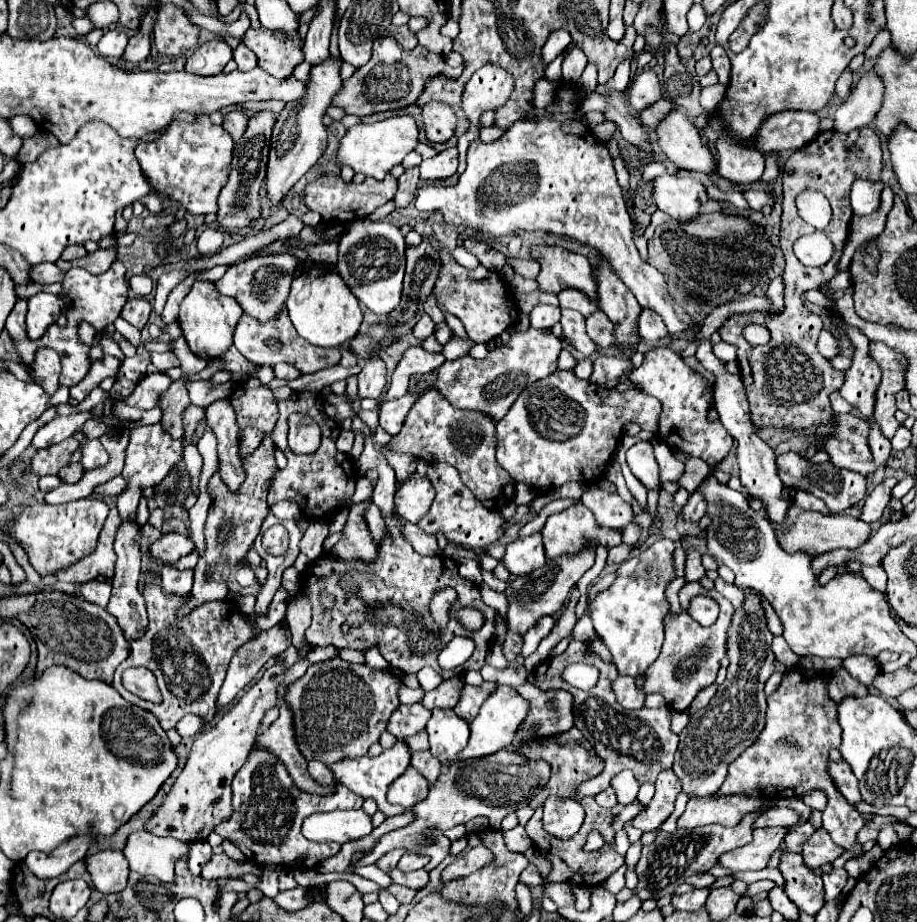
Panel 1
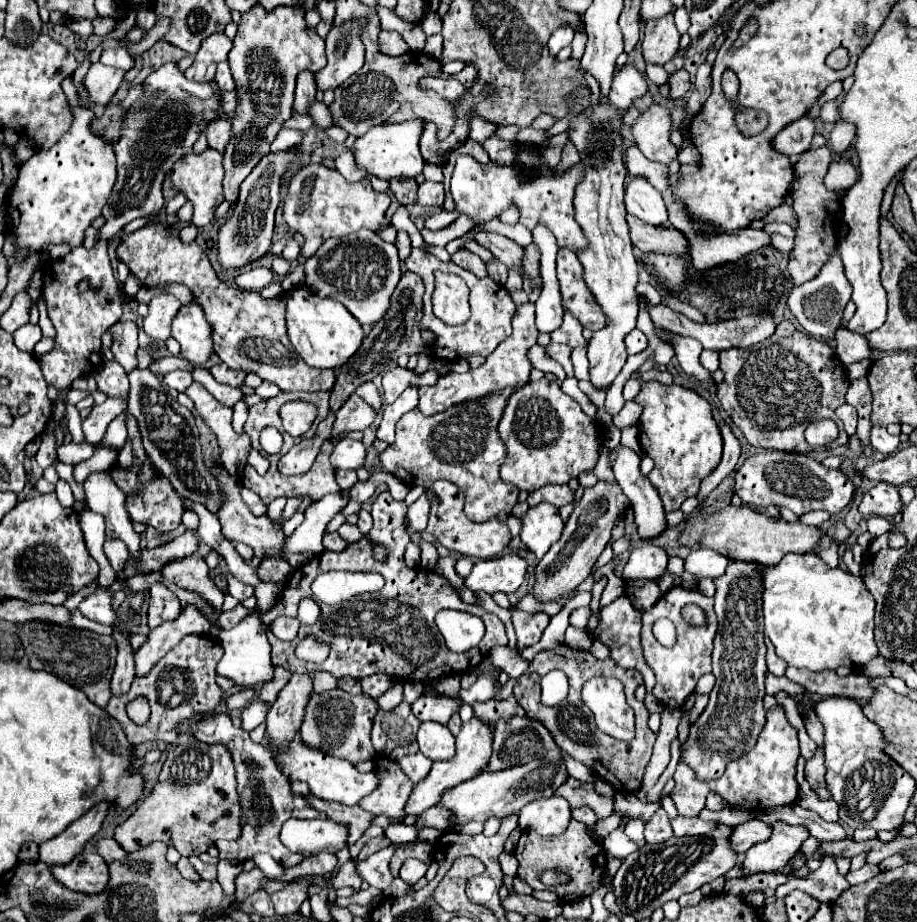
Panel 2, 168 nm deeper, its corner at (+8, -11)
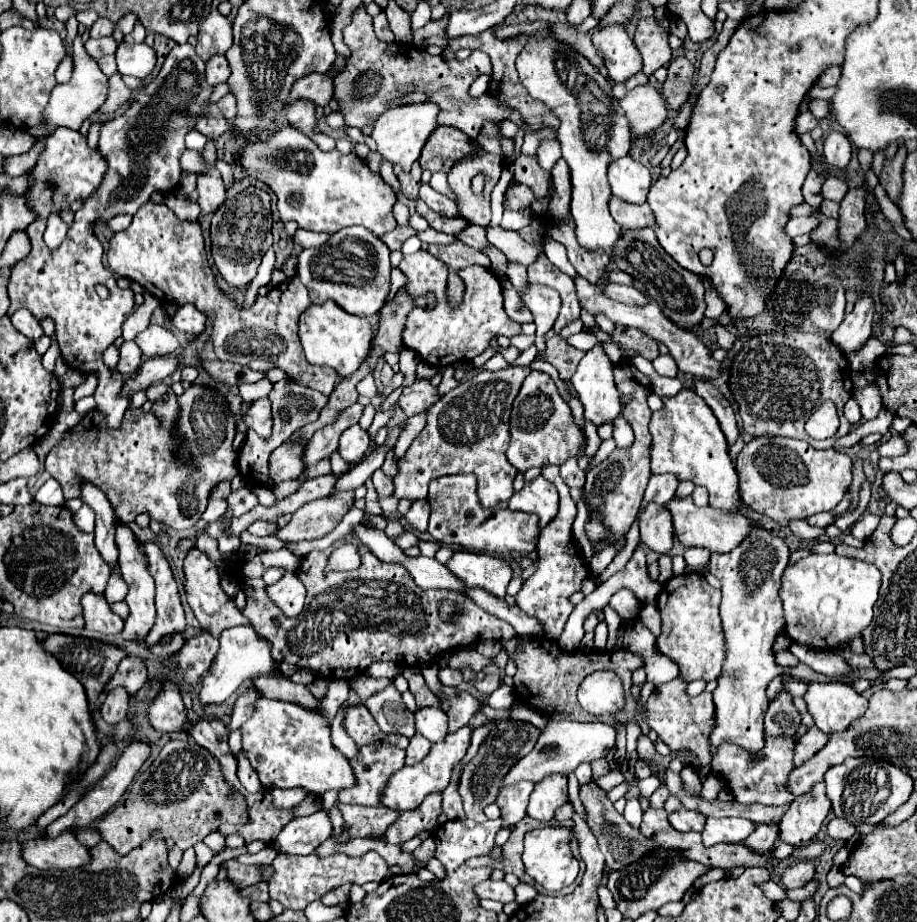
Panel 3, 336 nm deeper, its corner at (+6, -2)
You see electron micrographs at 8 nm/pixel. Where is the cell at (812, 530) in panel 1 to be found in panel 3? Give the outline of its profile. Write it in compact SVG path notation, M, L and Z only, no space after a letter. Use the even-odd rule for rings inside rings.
M684 497L684 499L672 499L666 505L672 513L672 521L674 521L674 533L680 539L682 545L686 547L704 547L710 553L728 553L734 547L738 547L738 543L742 543L756 527L756 521L750 519L748 515L742 515L738 511L730 513L730 511L720 511L714 509L712 505L706 507L696 507L692 497Z

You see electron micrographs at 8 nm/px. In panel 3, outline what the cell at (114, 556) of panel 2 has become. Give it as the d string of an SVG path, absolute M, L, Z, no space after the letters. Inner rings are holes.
M116 563L116 565L112 567L112 573L110 573L108 587L106 587L104 595L106 595L108 603L114 603L114 601L124 601L126 593L128 593L128 583L124 581L122 571L120 571L120 565Z

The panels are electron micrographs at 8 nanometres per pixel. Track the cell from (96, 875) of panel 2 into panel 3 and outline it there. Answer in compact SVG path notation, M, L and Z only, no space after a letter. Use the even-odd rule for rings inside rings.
M70 829L54 839L36 837L22 841L22 857L26 863L44 871L70 871L88 865L92 855L88 847L82 847Z

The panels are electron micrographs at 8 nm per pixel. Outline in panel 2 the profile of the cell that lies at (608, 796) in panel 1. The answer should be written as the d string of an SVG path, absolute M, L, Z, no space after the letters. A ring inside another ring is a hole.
M582 806L582 808L572 810L572 820L578 820L578 822L582 822L586 826L592 826L592 824L596 824L596 814L592 812L592 808Z

